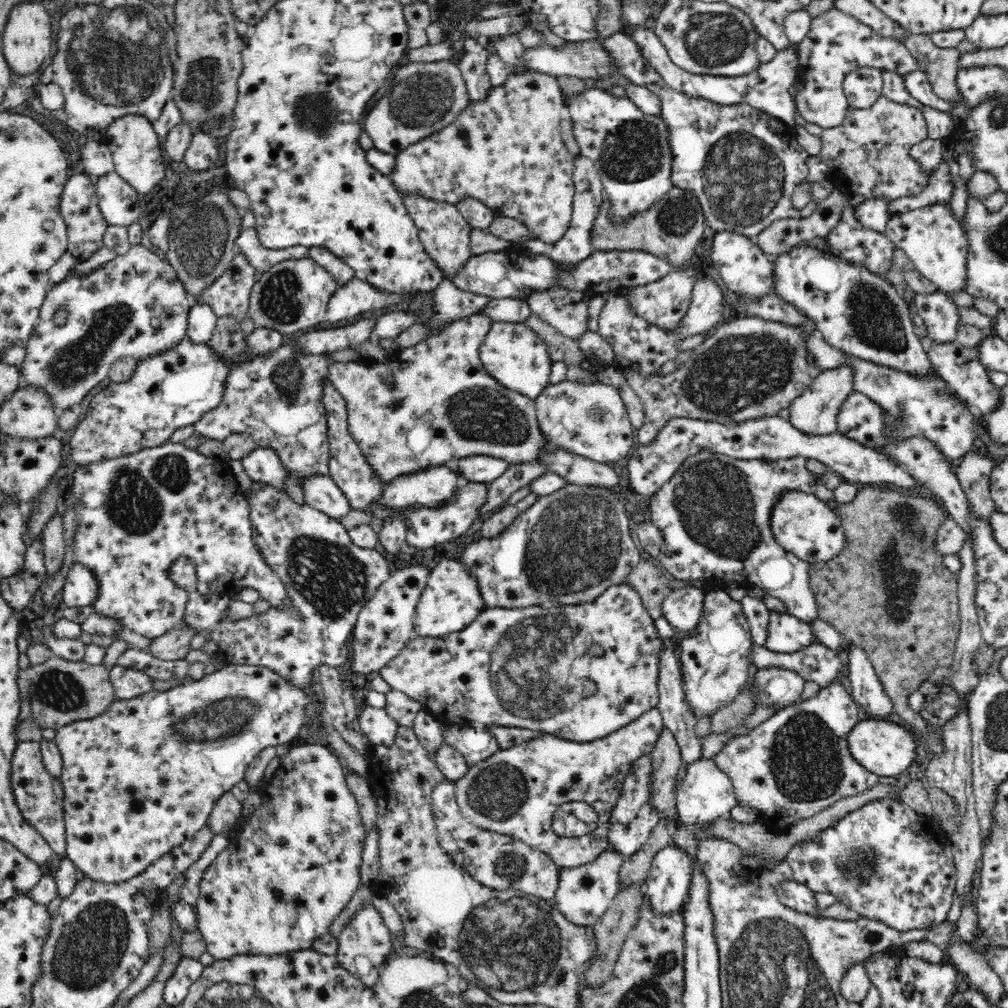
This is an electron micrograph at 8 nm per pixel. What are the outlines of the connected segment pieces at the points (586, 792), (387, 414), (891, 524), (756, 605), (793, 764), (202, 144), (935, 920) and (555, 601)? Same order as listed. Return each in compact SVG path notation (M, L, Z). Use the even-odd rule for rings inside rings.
M652 708L644 716L640 716L640 719L633 720L612 734L592 742L576 743L542 734L512 748L499 749L487 760L470 764L469 771L463 778L453 783L460 812L463 812L464 818L484 830L513 836L532 846L536 851L546 853L562 869L576 868L594 862L602 853L609 850L606 834L610 828L610 814L620 798L624 779L636 760L650 756L664 728L660 712L657 708ZM572 801L584 801L596 811L597 827L584 836L560 837L552 831L552 816L558 806Z
M480 312L448 323L439 335L416 346L401 348L395 357L380 366L367 368L354 361L330 364L326 377L344 397L348 431L382 485L472 455L493 456L510 464L530 462L542 456L544 435L536 421L535 401L500 384L484 369L479 357L480 345L492 321Z
M866 485L856 492L854 500L845 504L834 504L834 510L837 512L845 534L845 547L843 551L835 556L834 559L826 561L824 564L811 563L809 565L809 585L814 594L817 603L817 612L820 618L824 619L828 624L831 624L840 635L843 635L844 642L852 643L864 650L866 657L872 665L872 669L878 675L878 681L884 687L884 693L890 697L893 703L893 713L900 715L902 720L910 724L912 730L916 733L926 733L927 722L924 718L910 708L909 696L919 689L919 686L927 680L928 674L936 666L950 667L953 662L955 645L960 634L960 605L958 605L958 573L951 572L943 563L944 554L940 554L935 549L935 540L940 525L948 518L945 509L940 506L940 498L929 492L924 492L921 496L912 496L904 494L896 490L888 489L887 487L880 488L876 485Z
M748 595L744 596L739 604L750 627L754 647L766 648L768 640L767 626L769 625L771 611L766 608L763 600Z
M829 683L821 687L817 696L784 707L747 734L733 736L713 759L732 781L737 802L759 810L759 820L768 830L787 831L795 822L812 818L837 800L854 796L878 784L878 775L867 771L849 751L847 736L860 721L858 708L842 683Z
M200 131L194 132L182 162L194 171L206 171L216 166L218 161L219 148L216 147L216 140Z
M878 799L848 812L822 830L818 838L793 844L785 861L797 883L831 894L835 902L844 903L858 916L886 923L900 932L926 930L943 923L954 900L956 867L947 832L935 816L919 814L901 800Z
M567 483L564 488L550 493L549 495L541 496L538 501L525 511L514 518L514 520L506 526L498 536L490 539L480 539L465 546L458 561L473 574L476 578L481 598L483 599L483 609L490 608L530 608L532 606L569 606L575 607L580 604L593 602L598 596L601 596L604 591L612 586L625 583L628 574L632 572L636 565L641 561L640 552L632 541L630 535L630 516L624 509L624 499L620 499L616 493L610 493L606 489L596 487L580 487L575 484Z

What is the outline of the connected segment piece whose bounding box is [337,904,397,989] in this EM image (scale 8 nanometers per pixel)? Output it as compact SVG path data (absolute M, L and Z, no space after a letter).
M371 904L359 909L340 934L338 944L337 959L340 964L371 989L378 982L380 969L386 962L387 956L397 949L393 934L388 931L380 914Z

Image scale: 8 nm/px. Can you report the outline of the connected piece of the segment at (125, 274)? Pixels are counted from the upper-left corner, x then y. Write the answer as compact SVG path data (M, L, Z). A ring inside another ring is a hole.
M132 245L132 248L129 248L128 252L125 252L122 255L118 255L115 259L106 262L101 265L99 268L96 268L91 273L86 275L77 275L72 274L68 278L64 278L62 282L58 284L52 283L52 288L46 292L44 302L40 307L40 314L38 314L38 322L36 326L32 328L32 334L28 336L28 340L25 342L26 354L23 364L20 366L20 382L18 388L23 389L24 387L29 387L30 385L36 387L38 391L42 391L46 395L46 399L50 401L52 409L54 412L60 410L72 410L73 406L80 404L86 395L92 388L98 386L105 378L109 377L110 368L112 368L112 363L115 363L117 360L122 358L136 359L141 361L144 359L152 358L154 355L159 355L161 352L173 349L175 346L178 346L178 343L186 337L187 334L187 322L188 322L188 313L191 309L190 296L183 285L183 282L180 280L175 268L173 268L170 263L167 262L165 258L158 256L158 254L146 249L142 245ZM58 308L66 308L68 310L69 317L67 323L62 326L58 326L54 323L52 314Z

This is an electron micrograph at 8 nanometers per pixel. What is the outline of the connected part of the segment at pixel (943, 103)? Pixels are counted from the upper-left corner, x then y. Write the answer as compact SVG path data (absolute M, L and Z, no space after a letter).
M922 69L908 72L905 76L904 85L911 96L924 106L934 106L937 110L949 113L956 108L952 101L942 100L934 94L929 77Z

